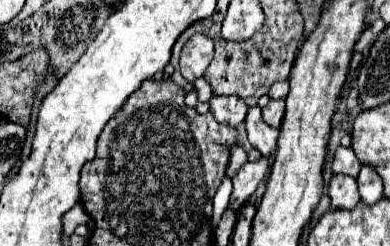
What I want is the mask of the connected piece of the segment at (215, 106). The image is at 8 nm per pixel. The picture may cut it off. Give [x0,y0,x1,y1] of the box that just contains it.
[209,96,247,128]

